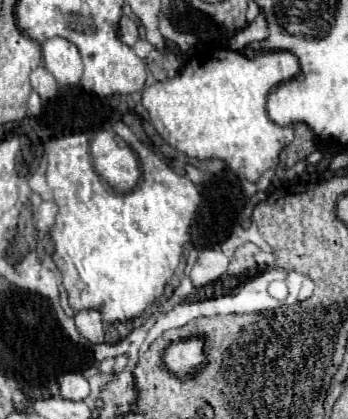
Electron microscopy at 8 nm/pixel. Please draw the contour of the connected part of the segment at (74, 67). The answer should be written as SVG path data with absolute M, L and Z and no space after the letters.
M50 38L42 44L46 70L64 86L78 84L84 72L78 48L64 38Z

